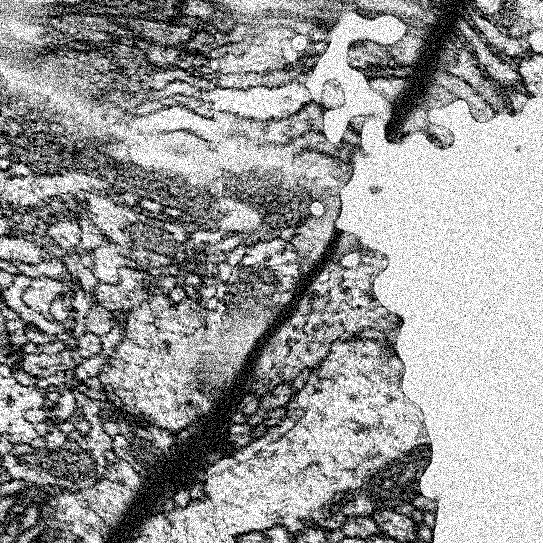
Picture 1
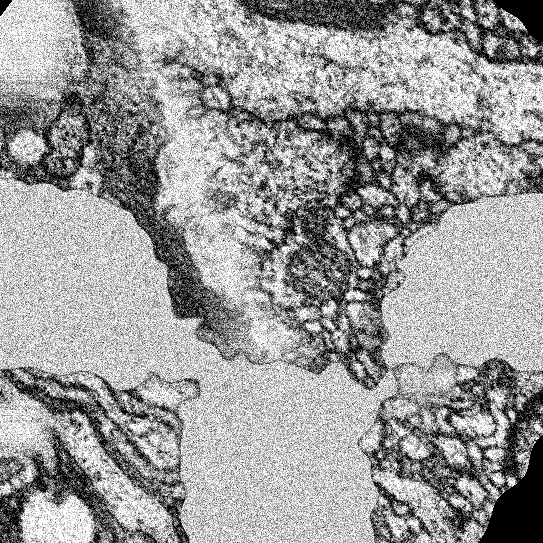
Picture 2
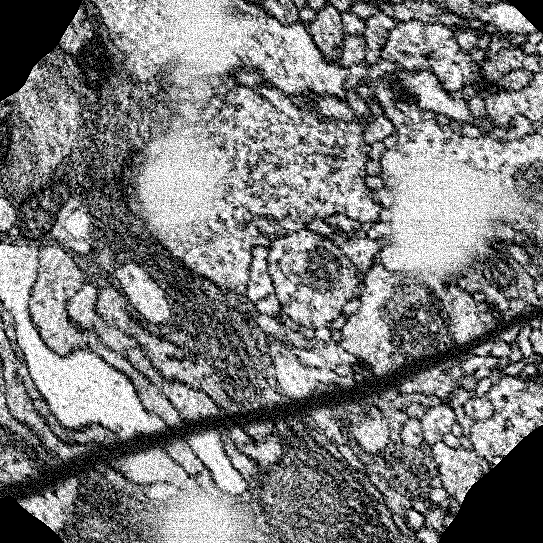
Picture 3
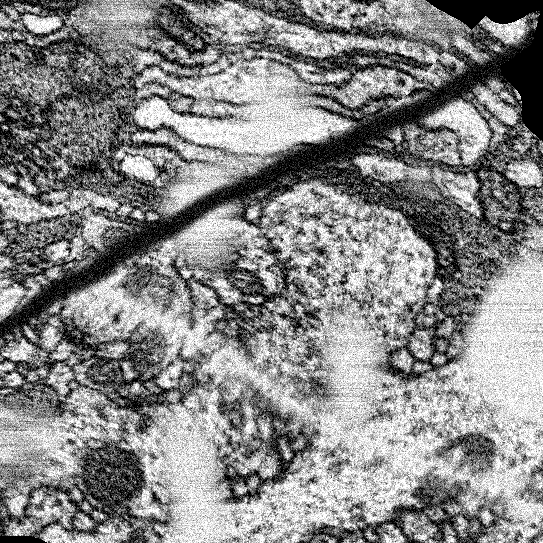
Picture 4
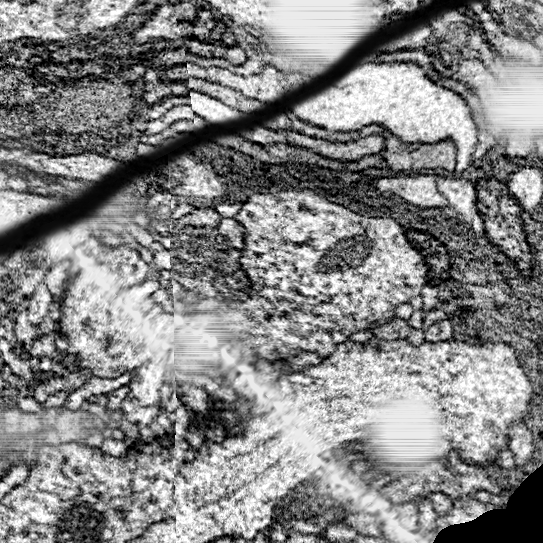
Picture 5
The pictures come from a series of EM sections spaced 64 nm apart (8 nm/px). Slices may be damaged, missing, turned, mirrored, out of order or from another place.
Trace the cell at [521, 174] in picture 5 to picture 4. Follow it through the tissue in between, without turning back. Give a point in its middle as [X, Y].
[528, 175]

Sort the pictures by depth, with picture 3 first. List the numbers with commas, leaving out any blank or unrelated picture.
3, 4, 1, 2, 5

